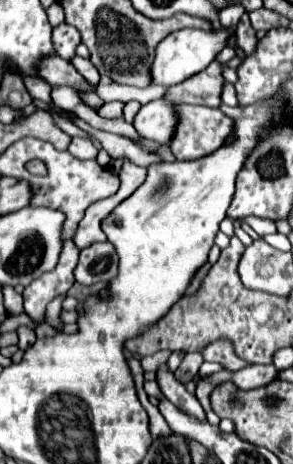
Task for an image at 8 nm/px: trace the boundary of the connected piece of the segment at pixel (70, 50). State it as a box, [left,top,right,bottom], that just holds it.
[52,24,82,60]

